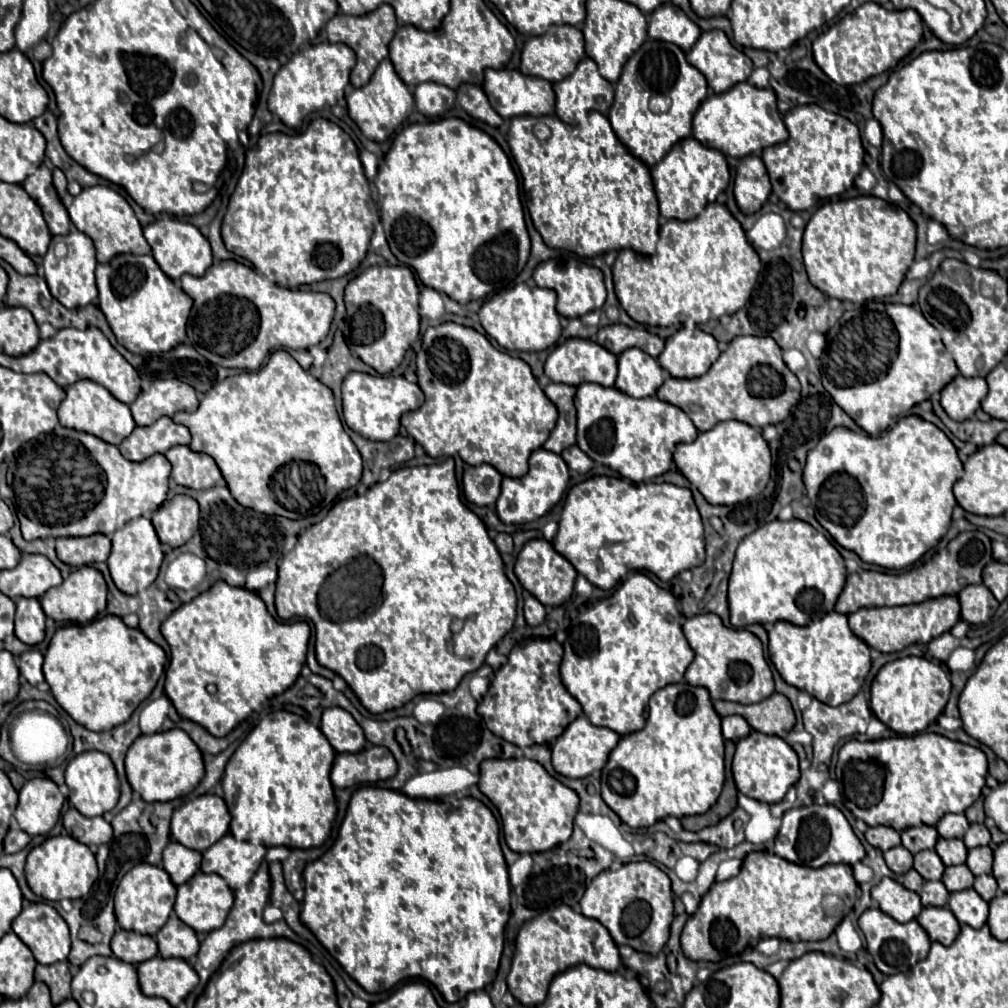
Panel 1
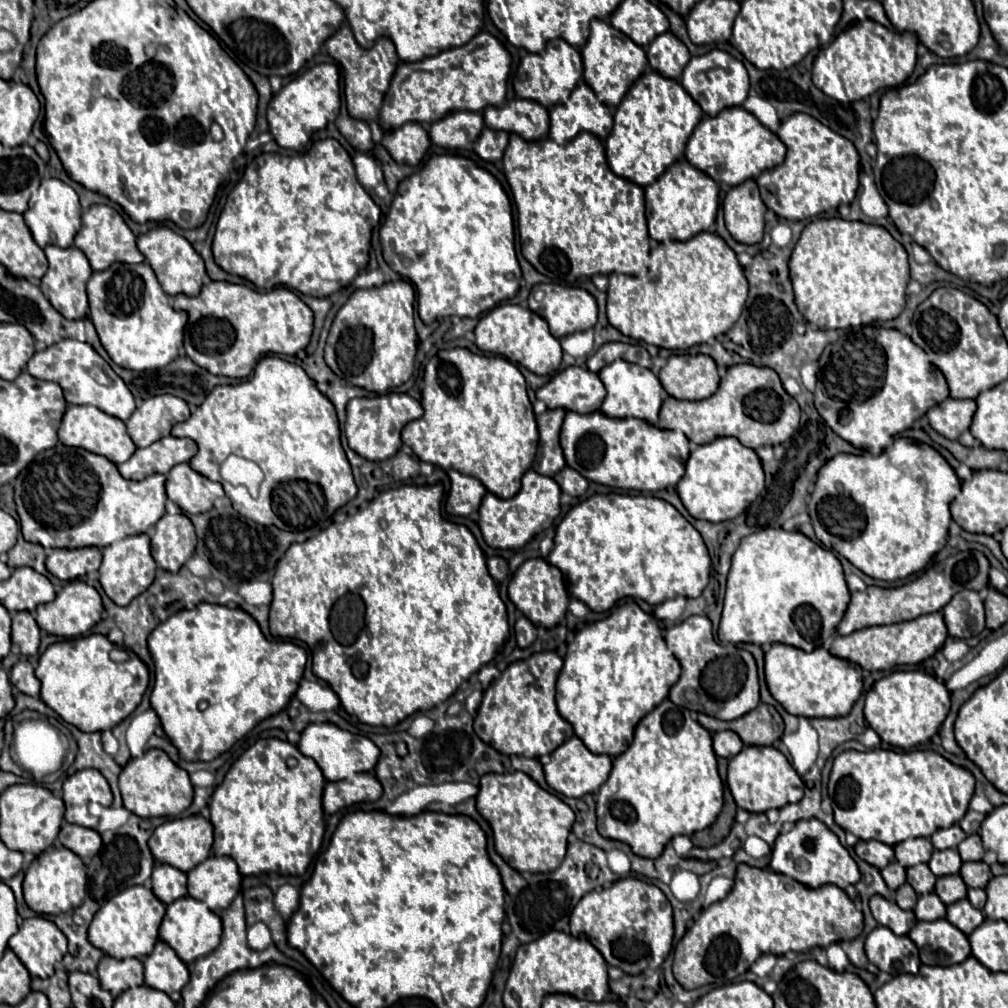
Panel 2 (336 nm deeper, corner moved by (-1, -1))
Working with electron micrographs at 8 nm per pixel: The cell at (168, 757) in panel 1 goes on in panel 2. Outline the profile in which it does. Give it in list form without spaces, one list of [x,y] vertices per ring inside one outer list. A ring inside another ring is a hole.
[[[147,750],[141,758],[129,760],[119,776],[119,790],[123,796],[123,806],[141,818],[161,818],[179,816],[185,808],[189,808],[193,800],[193,786],[189,782],[189,774],[173,764],[163,750]]]

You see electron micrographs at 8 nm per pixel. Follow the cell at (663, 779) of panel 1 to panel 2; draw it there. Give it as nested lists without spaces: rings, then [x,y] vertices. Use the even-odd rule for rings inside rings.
[[[663,700],[655,710],[651,710],[651,712],[637,724],[637,728],[635,728],[635,738],[633,738],[631,746],[629,746],[623,754],[619,754],[617,758],[613,758],[613,770],[611,770],[607,782],[601,786],[601,790],[599,790],[599,794],[597,794],[597,830],[601,832],[601,836],[605,836],[605,838],[609,838],[609,840],[625,842],[625,844],[631,848],[631,852],[633,852],[635,856],[649,856],[649,858],[653,858],[653,856],[661,856],[663,848],[667,846],[667,842],[669,842],[673,836],[677,836],[677,834],[691,836],[691,834],[695,834],[695,832],[705,830],[707,826],[711,826],[711,824],[715,822],[715,818],[717,818],[721,806],[723,806],[723,782],[721,782],[721,778],[719,778],[719,774],[717,774],[717,756],[715,756],[713,746],[711,746],[711,734],[709,734],[701,724],[697,724],[697,722],[689,716],[689,710],[687,710],[687,708],[679,708],[679,706],[675,706],[671,700]]]

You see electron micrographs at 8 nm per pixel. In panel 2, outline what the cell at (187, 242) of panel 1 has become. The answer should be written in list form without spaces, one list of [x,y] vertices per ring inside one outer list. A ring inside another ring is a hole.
[[[159,226],[159,228],[153,228],[147,234],[139,236],[137,248],[145,256],[145,260],[151,264],[157,280],[161,282],[161,288],[169,296],[177,296],[177,294],[197,296],[197,292],[201,290],[203,280],[205,280],[205,266],[203,266],[201,256],[193,250],[193,246],[183,236],[175,234],[167,226]]]

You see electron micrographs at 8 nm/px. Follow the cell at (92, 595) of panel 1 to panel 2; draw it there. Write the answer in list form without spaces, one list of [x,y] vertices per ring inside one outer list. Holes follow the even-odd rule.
[[[73,580],[63,586],[63,590],[57,594],[57,598],[53,602],[41,604],[37,608],[35,620],[37,620],[39,628],[43,628],[45,632],[49,632],[53,636],[77,638],[77,636],[87,634],[101,620],[101,614],[103,614],[103,604],[101,604],[99,592],[81,580]]]

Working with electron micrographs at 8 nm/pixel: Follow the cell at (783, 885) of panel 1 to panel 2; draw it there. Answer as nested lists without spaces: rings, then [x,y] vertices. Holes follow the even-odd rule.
[[[739,864],[733,890],[723,900],[707,906],[701,912],[701,916],[695,920],[695,924],[679,940],[679,944],[675,946],[673,976],[685,990],[701,988],[705,984],[723,986],[723,984],[731,984],[737,976],[745,974],[749,966],[765,952],[783,956],[789,950],[803,952],[813,946],[827,948],[833,942],[853,940],[861,932],[863,932],[863,914],[855,908],[855,904],[849,900],[849,896],[841,888],[827,884],[827,886],[811,890],[785,874]]]

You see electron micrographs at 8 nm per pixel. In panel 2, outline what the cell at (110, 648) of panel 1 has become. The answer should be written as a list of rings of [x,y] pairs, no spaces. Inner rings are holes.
[[[101,634],[61,640],[51,644],[45,654],[41,654],[35,668],[35,676],[43,686],[43,702],[53,708],[67,724],[77,726],[81,732],[101,732],[115,728],[139,706],[149,686],[147,666],[131,652],[127,662],[113,662],[109,658],[113,648],[115,644]]]

